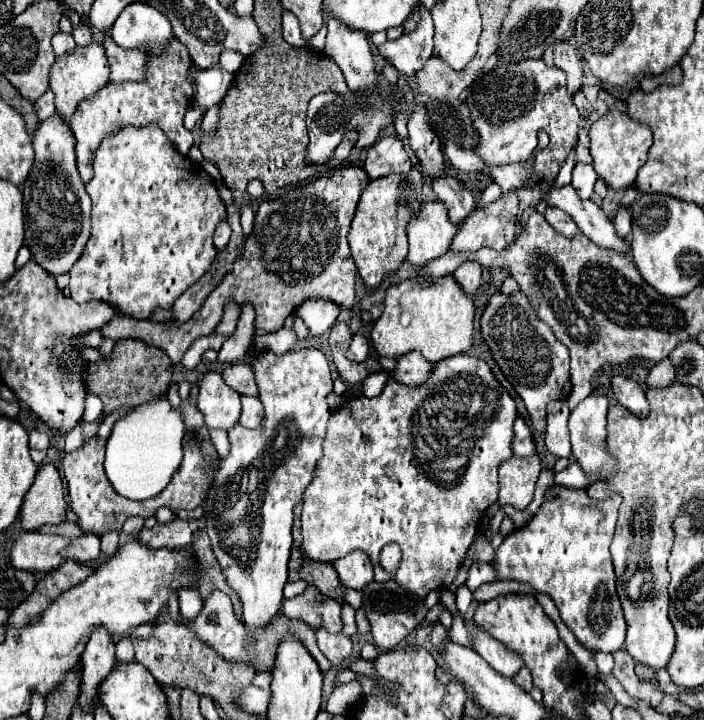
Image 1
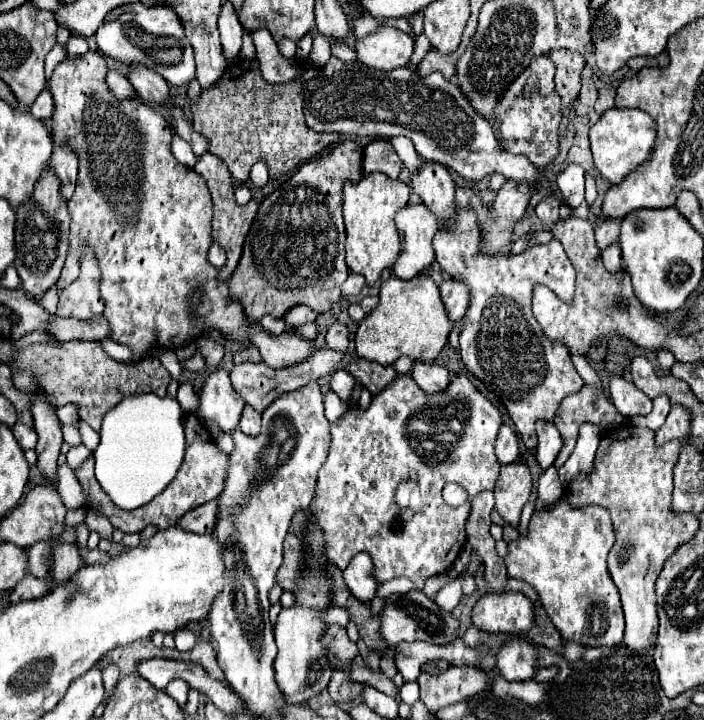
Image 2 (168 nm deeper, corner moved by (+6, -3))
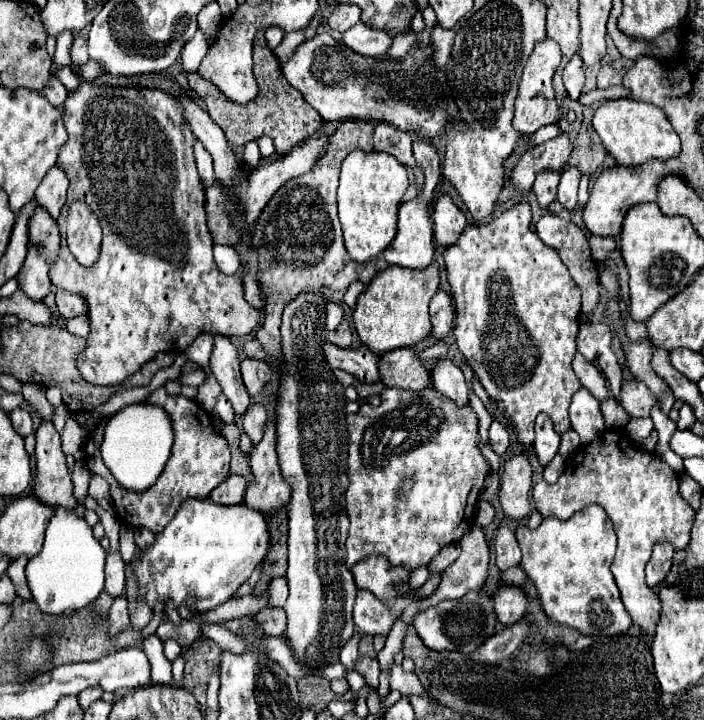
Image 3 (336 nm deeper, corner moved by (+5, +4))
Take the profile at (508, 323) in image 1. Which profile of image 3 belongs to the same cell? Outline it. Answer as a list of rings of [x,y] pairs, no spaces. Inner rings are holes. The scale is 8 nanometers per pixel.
[[[517,204],[489,224],[467,226],[461,238],[443,250],[447,280],[457,312],[453,328],[457,348],[467,358],[467,364],[473,368],[491,400],[495,400],[497,408],[511,420],[511,426],[523,444],[533,442],[533,424],[539,412],[547,412],[551,416],[557,434],[567,432],[569,402],[581,386],[571,368],[571,360],[577,352],[575,338],[579,330],[581,290],[571,280],[557,250],[543,244],[541,238],[529,230],[529,224],[529,204]]]

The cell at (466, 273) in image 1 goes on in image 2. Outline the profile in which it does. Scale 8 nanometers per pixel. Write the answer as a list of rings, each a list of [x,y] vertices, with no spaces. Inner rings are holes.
[[[446,279],[440,283],[440,293],[442,293],[442,301],[448,309],[450,321],[458,321],[466,309],[468,309],[468,287],[464,287],[464,283],[460,283],[458,279]]]

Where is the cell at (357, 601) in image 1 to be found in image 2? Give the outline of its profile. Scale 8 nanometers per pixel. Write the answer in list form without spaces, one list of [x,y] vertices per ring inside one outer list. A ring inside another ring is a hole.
[[[401,577],[380,585],[376,596],[386,598],[394,593],[408,593],[413,590],[415,590],[414,584],[408,578]]]

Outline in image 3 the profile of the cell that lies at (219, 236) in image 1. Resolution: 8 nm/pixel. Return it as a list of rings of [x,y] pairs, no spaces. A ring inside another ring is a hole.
[[[215,246],[215,262],[223,274],[235,274],[239,270],[239,256],[231,246]]]

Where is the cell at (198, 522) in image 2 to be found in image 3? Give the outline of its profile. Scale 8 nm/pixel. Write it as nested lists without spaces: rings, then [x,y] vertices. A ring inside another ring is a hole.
[[[231,474],[225,482],[221,482],[211,492],[211,500],[215,504],[241,504],[241,500],[245,496],[245,488],[247,488],[247,480],[243,476]]]

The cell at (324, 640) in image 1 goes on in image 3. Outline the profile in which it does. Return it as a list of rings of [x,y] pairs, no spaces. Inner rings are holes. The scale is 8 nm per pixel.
[[[395,664],[391,668],[391,690],[399,690],[403,696],[429,696],[429,688],[425,688],[425,684],[421,684],[421,680],[417,680],[415,672],[403,672],[403,668],[399,664]]]

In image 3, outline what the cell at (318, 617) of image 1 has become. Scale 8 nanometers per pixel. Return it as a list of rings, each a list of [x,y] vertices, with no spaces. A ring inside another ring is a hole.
[[[361,658],[355,664],[355,670],[365,678],[365,682],[373,688],[379,686],[379,662],[373,658]]]

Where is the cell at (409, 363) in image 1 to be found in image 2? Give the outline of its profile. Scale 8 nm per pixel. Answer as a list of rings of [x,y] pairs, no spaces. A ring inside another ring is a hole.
[[[414,361],[412,363],[412,379],[414,383],[426,391],[426,393],[436,393],[448,387],[450,381],[450,371],[436,365],[436,363],[424,363],[424,361]]]

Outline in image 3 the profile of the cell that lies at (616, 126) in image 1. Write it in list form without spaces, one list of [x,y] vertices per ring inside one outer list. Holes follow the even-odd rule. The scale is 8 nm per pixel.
[[[631,98],[607,100],[597,108],[593,128],[601,136],[607,152],[621,166],[639,166],[649,160],[669,160],[679,154],[679,136],[671,128],[667,116],[661,108],[647,102]]]

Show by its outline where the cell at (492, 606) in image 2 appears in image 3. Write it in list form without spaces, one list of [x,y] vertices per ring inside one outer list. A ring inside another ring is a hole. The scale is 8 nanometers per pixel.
[[[501,586],[497,590],[497,594],[493,596],[493,602],[495,602],[497,618],[505,626],[511,626],[511,624],[519,622],[525,616],[527,596],[517,586]]]

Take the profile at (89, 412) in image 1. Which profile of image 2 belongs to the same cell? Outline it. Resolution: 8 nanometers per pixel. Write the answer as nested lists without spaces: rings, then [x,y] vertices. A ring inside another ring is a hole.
[[[64,405],[58,409],[58,417],[62,423],[66,425],[72,425],[72,423],[78,423],[80,421],[80,415],[78,415],[78,407],[72,407],[72,405]]]

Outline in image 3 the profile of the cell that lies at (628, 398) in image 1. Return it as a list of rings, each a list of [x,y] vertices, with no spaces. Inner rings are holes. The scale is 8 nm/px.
[[[629,380],[627,384],[621,386],[621,406],[631,418],[649,416],[653,404],[655,404],[655,398],[643,382]]]

